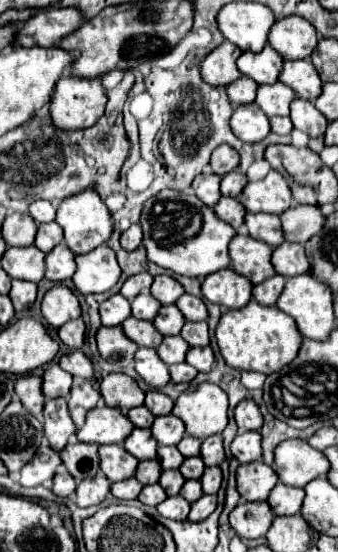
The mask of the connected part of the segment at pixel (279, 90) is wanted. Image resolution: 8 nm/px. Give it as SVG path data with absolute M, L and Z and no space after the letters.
M277 82L271 86L259 86L255 104L269 116L289 116L289 104L297 98L297 94L285 84Z

